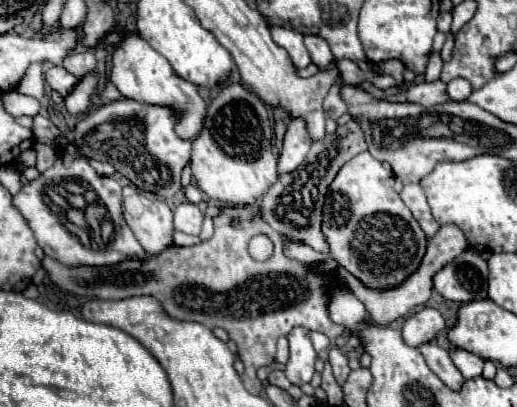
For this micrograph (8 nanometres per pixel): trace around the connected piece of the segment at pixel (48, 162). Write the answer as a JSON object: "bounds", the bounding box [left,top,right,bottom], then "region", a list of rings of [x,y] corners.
{"bounds":[34,143,58,171],"region":[[[36,143],[34,147],[36,147],[36,151],[38,151],[36,169],[38,169],[38,171],[46,171],[48,167],[52,167],[54,161],[56,161],[56,157],[58,157],[56,149],[50,147],[50,145],[42,145],[42,143]]]}

